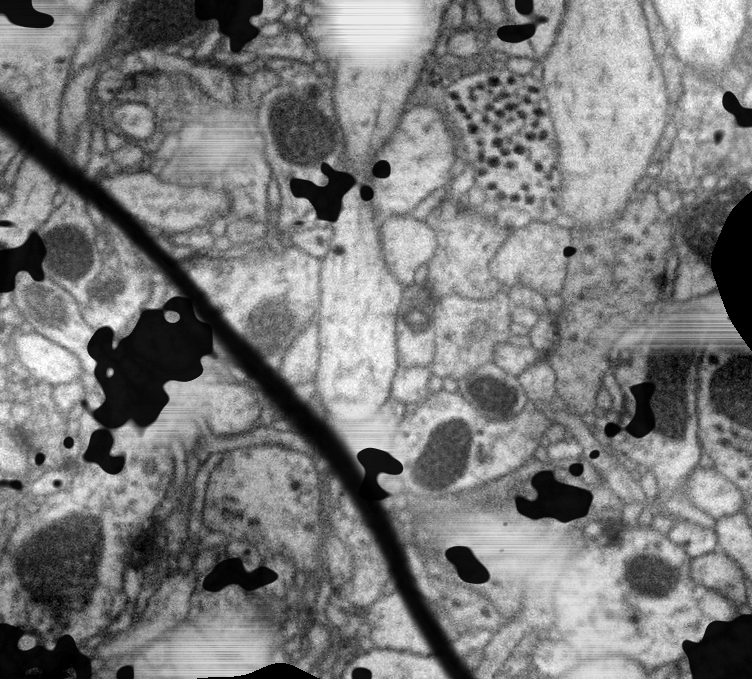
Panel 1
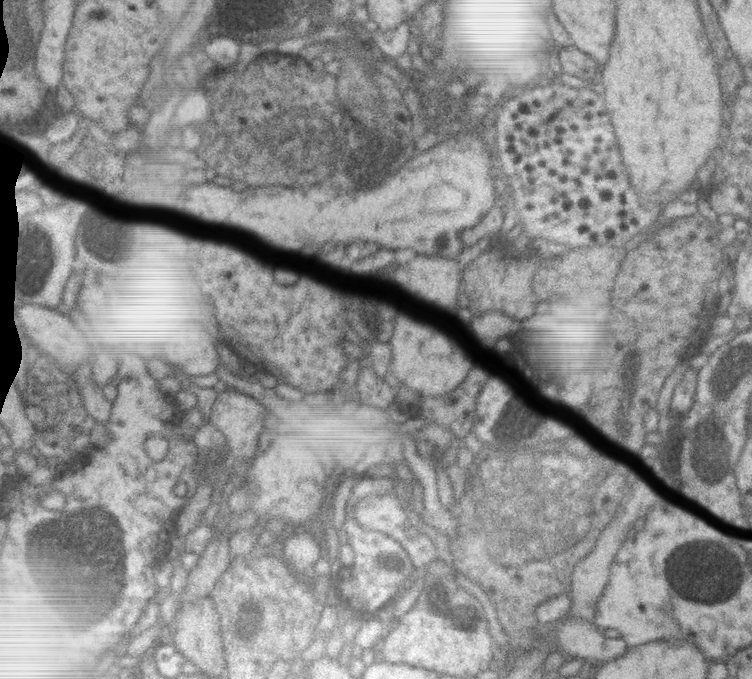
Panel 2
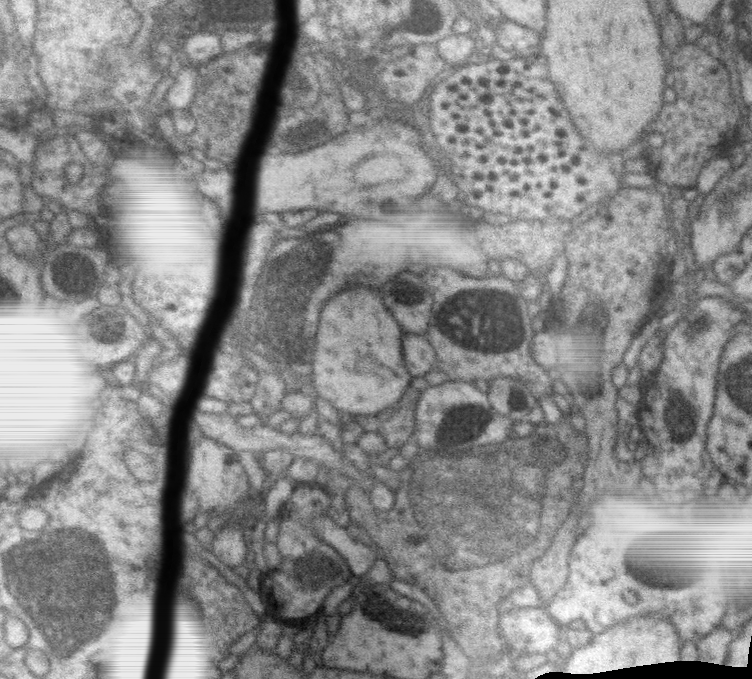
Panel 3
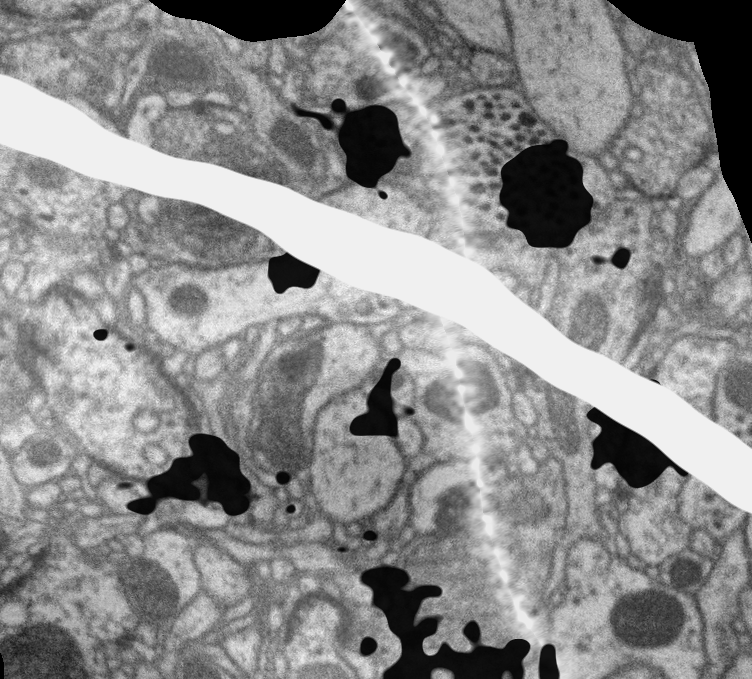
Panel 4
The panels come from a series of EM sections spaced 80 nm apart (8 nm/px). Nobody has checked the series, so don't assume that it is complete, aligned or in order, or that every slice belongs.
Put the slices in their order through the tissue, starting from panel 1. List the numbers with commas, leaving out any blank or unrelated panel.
1, 2, 3, 4

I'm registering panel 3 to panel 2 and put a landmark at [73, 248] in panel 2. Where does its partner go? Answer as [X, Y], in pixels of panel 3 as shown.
[37, 286]

